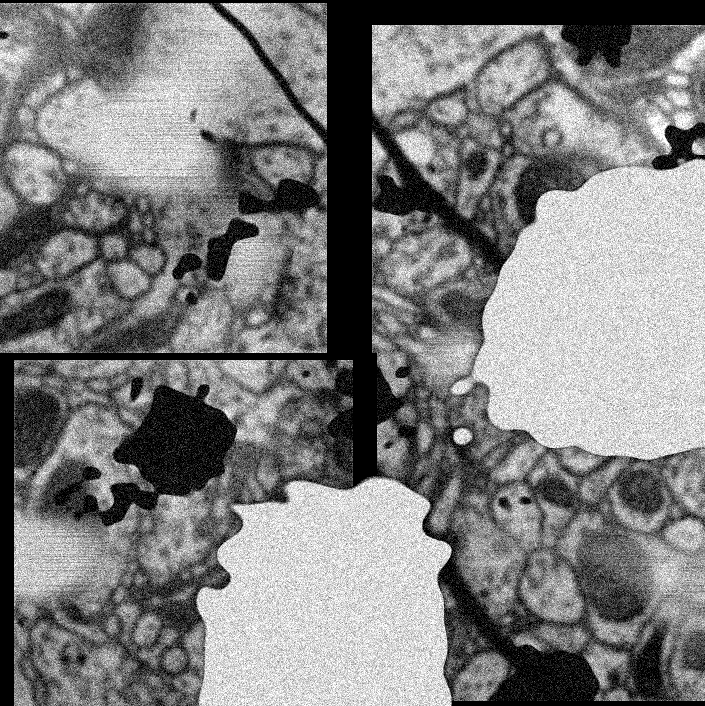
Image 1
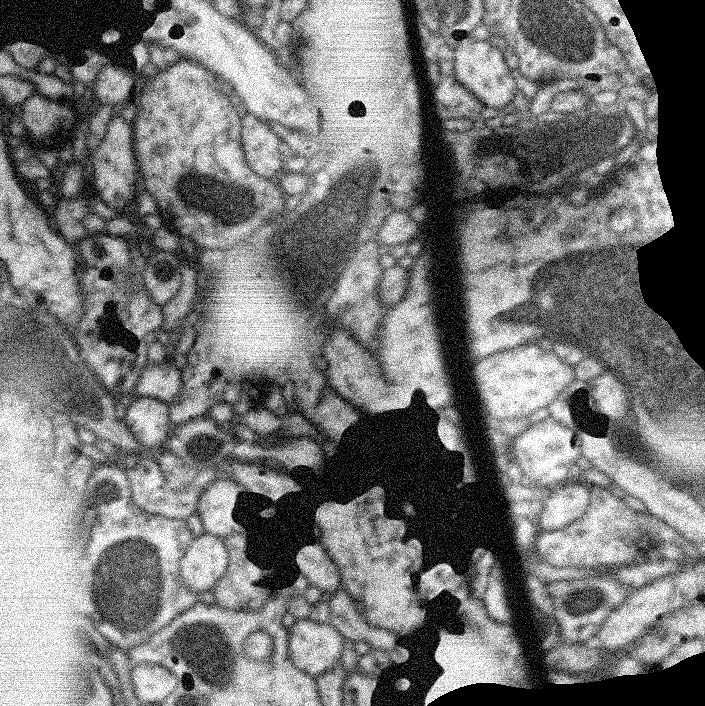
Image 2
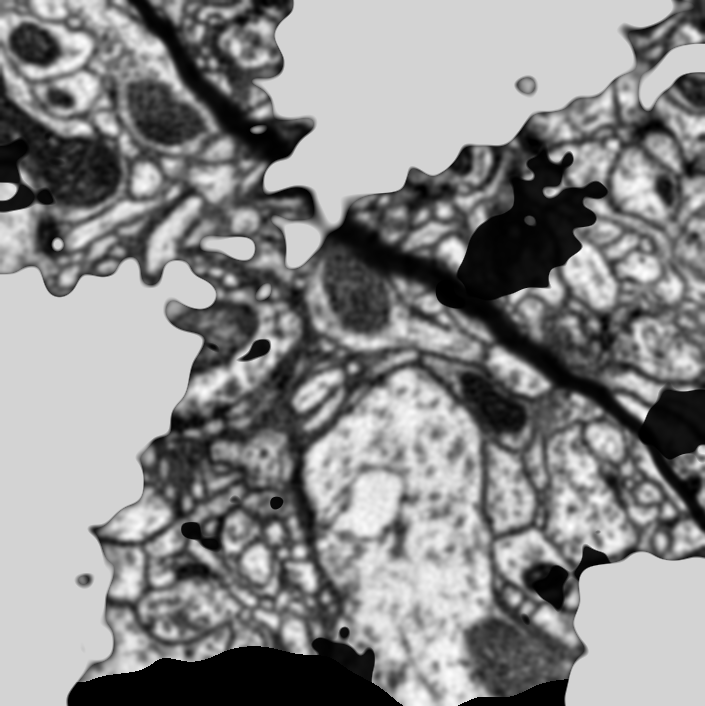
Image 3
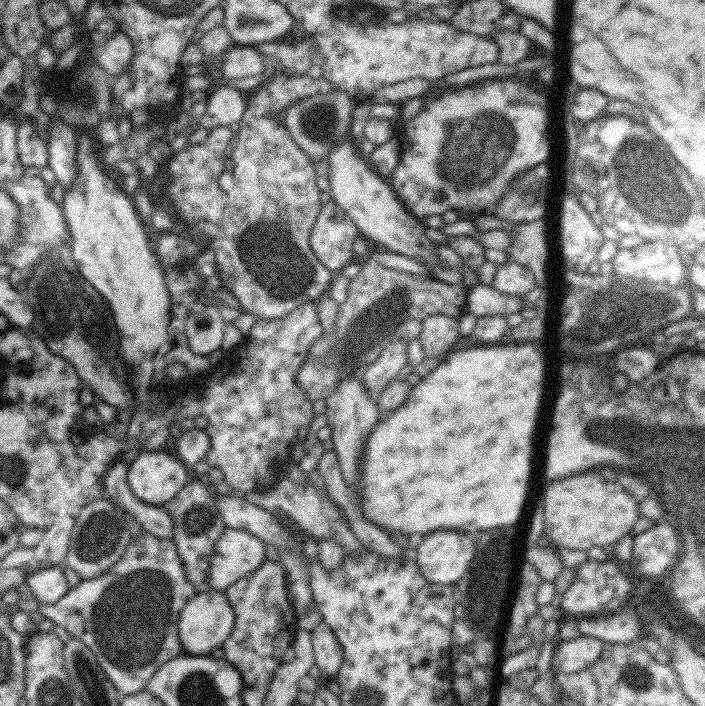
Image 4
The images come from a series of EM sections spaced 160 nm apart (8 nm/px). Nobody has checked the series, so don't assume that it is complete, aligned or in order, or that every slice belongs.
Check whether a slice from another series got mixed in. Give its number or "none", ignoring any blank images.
none

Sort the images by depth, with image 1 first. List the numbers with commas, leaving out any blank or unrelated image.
1, 4, 2, 3

